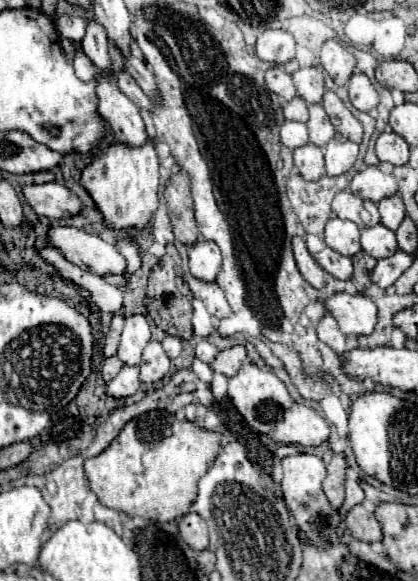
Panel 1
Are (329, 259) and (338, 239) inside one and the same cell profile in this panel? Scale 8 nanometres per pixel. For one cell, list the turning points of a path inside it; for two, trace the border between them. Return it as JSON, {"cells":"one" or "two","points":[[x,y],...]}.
{"cells":"two","points":[[329,247],[335,250],[335,252],[342,254],[343,256],[352,257]]}

